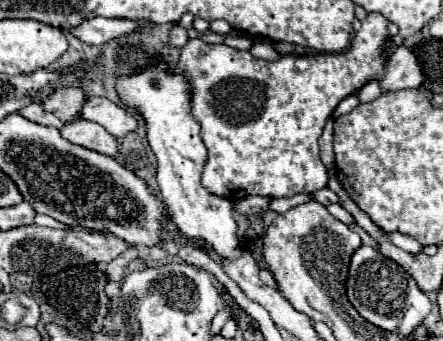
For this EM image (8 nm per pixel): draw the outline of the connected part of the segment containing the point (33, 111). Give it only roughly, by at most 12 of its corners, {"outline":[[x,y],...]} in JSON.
{"outline":[[39,103],[19,111],[25,119],[61,129],[63,123]]}

